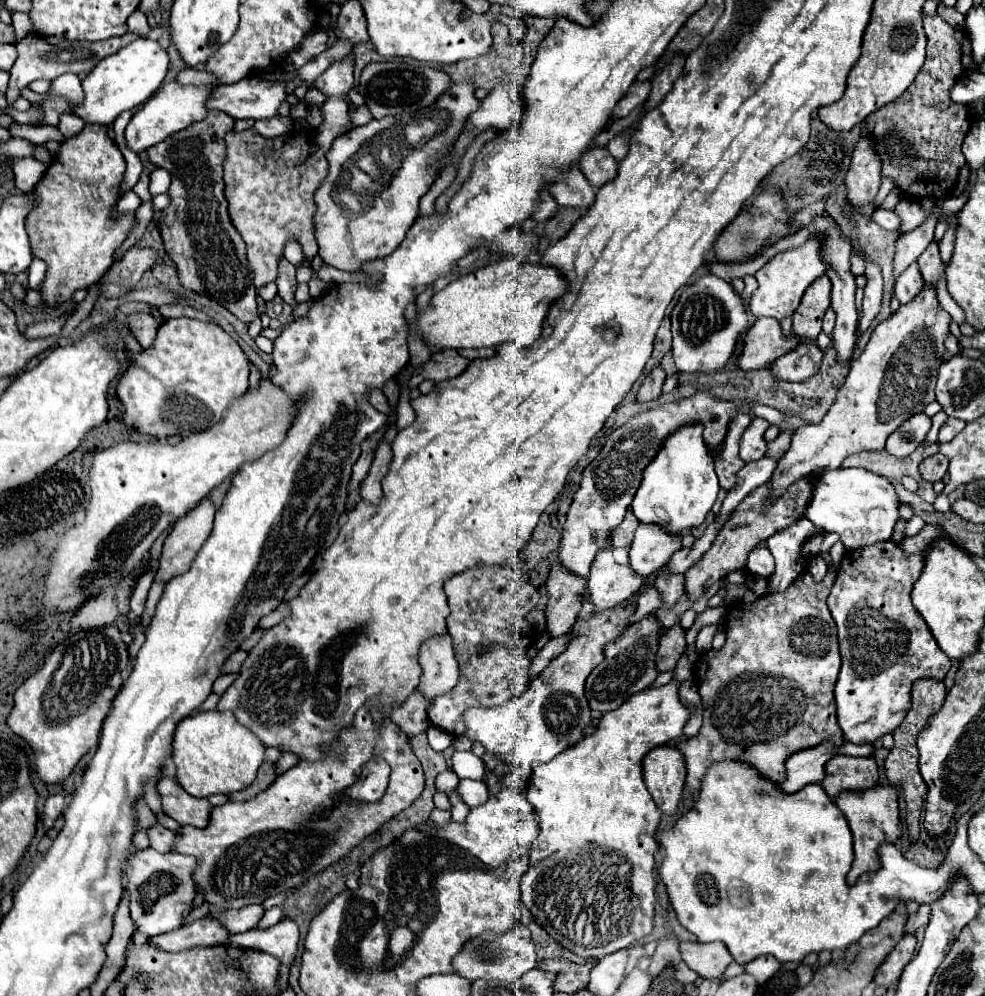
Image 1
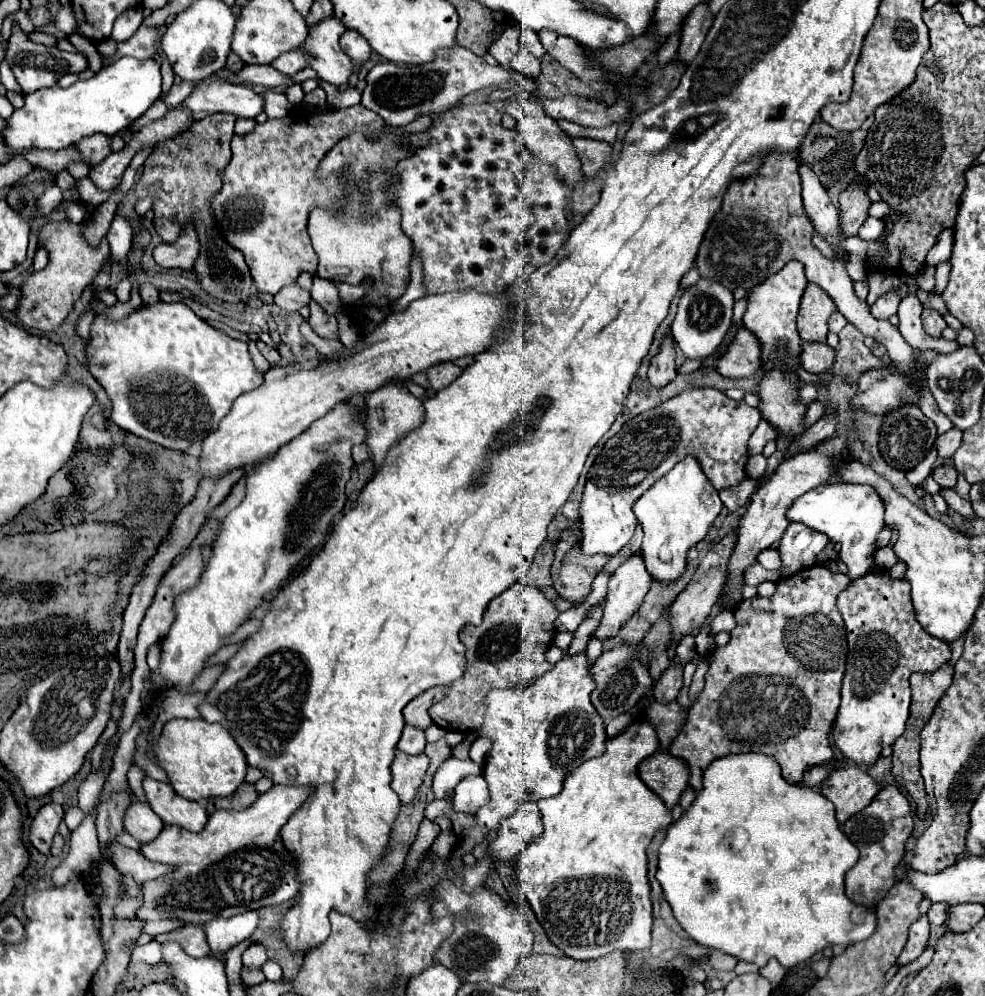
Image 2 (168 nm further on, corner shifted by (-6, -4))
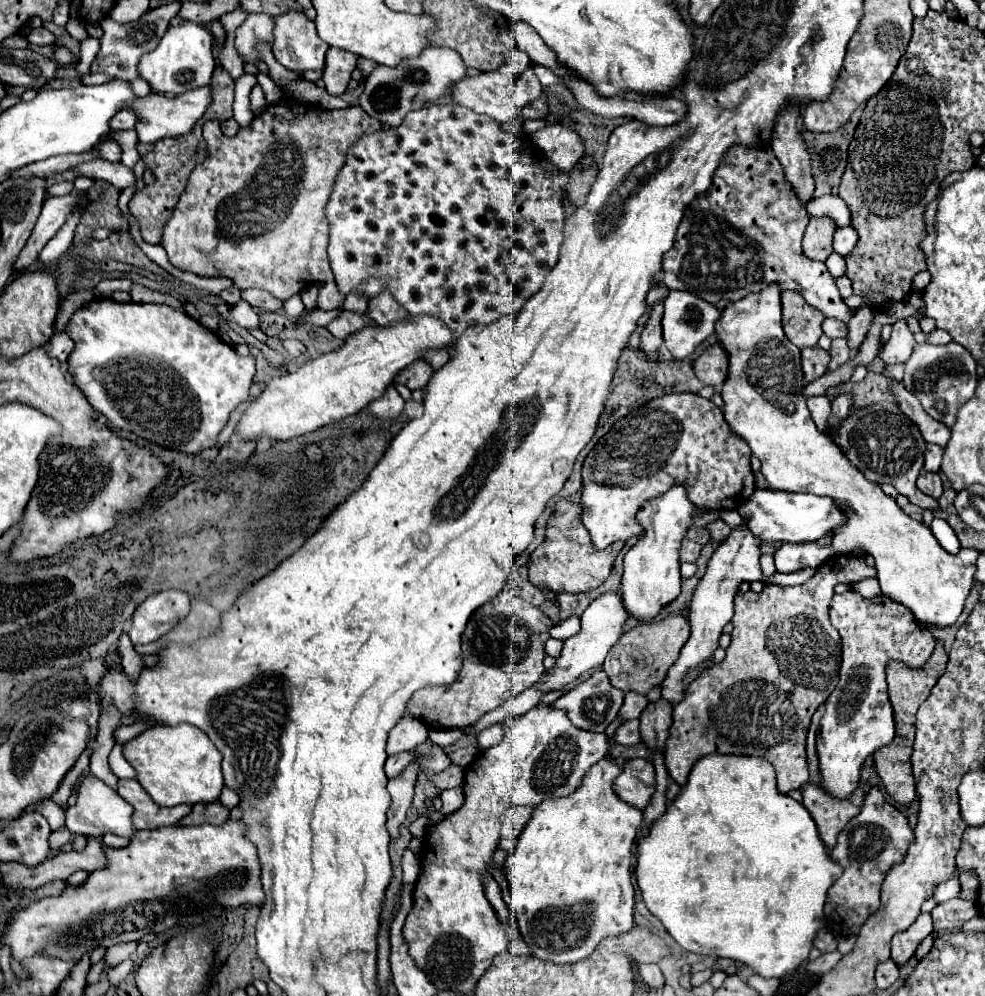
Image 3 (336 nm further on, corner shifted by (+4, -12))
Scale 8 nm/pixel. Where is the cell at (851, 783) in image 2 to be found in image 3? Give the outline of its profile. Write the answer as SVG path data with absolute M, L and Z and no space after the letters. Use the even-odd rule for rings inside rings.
M817 784L805 786L803 806L813 816L819 826L819 834L829 848L835 846L841 828L861 812L861 806L855 806L849 798L835 798Z

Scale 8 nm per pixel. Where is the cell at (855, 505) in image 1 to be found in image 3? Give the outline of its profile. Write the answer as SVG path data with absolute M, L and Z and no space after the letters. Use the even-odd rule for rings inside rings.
M755 490L747 504L739 506L739 514L751 528L751 532L763 542L817 542L819 538L833 534L847 524L847 514L829 496L801 494L801 492L775 492Z

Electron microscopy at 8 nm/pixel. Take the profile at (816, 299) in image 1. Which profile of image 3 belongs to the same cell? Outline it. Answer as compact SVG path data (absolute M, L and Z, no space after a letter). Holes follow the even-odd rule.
M783 292L783 330L787 338L799 346L799 348L811 348L817 346L817 340L821 338L821 322L825 316L805 304L803 296L799 292Z

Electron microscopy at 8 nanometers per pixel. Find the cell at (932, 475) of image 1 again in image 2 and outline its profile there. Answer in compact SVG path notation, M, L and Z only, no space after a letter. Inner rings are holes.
M941 464L941 466L935 466L933 472L931 472L933 480L941 486L941 488L953 488L955 482L957 482L957 470L949 464Z

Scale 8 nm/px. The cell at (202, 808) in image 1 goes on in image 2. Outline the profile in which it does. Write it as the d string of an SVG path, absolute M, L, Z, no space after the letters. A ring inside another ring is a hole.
M147 776L143 780L145 798L165 824L175 824L189 832L199 832L205 826L207 812L203 802L191 802L177 796L167 782L157 782Z

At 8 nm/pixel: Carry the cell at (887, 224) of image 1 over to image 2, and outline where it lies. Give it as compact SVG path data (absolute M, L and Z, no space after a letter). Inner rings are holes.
M867 218L861 224L861 228L857 232L857 238L865 240L865 242L871 242L871 240L875 240L881 234L881 230L883 230L883 220L879 220L879 218Z

